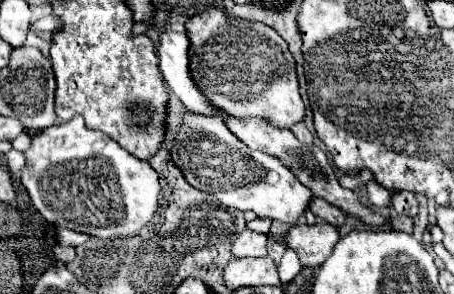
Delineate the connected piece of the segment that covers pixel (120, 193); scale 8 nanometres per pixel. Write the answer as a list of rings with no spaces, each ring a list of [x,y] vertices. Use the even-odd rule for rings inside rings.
[[[82,116],[44,128],[32,138],[24,156],[26,164],[20,180],[36,210],[42,214],[48,208],[50,218],[46,222],[54,226],[74,232],[98,232],[96,238],[112,240],[136,234],[158,210],[160,184],[150,164],[130,156],[104,132],[86,128]],[[60,164],[74,164],[74,170],[60,172]]]

